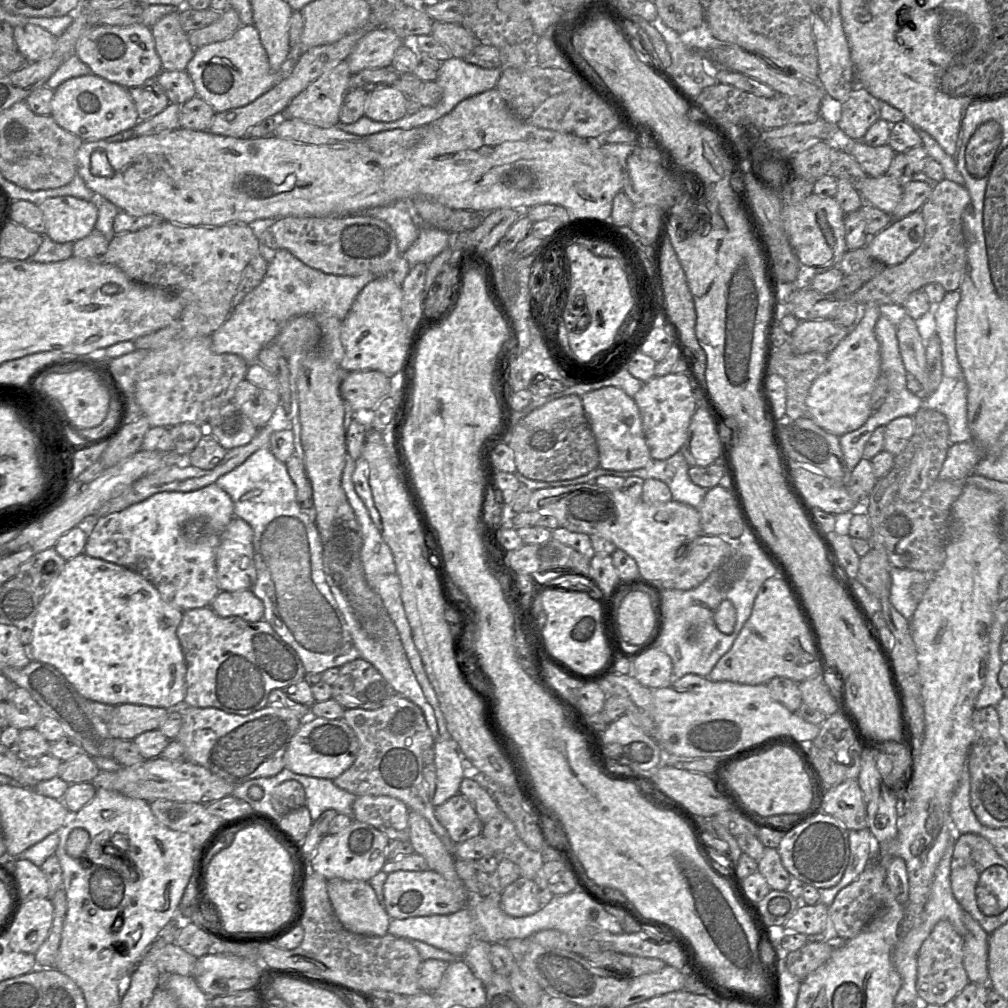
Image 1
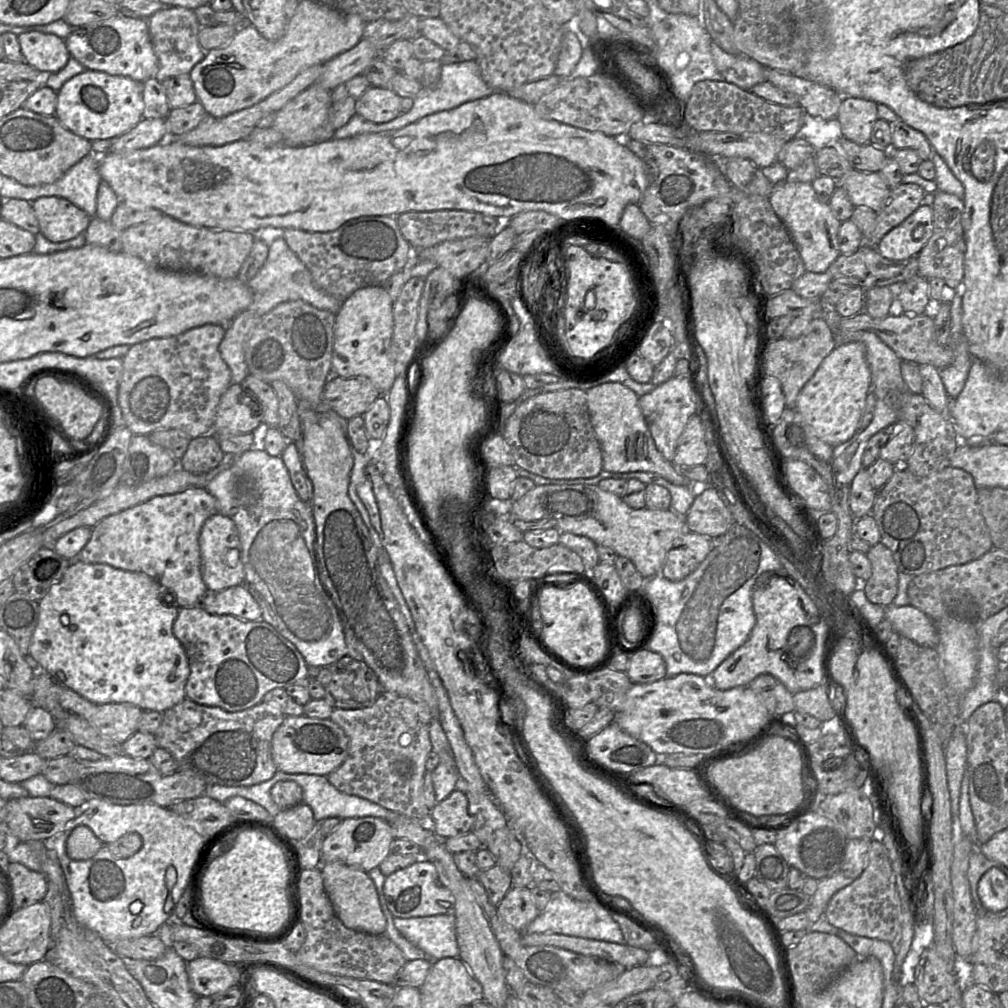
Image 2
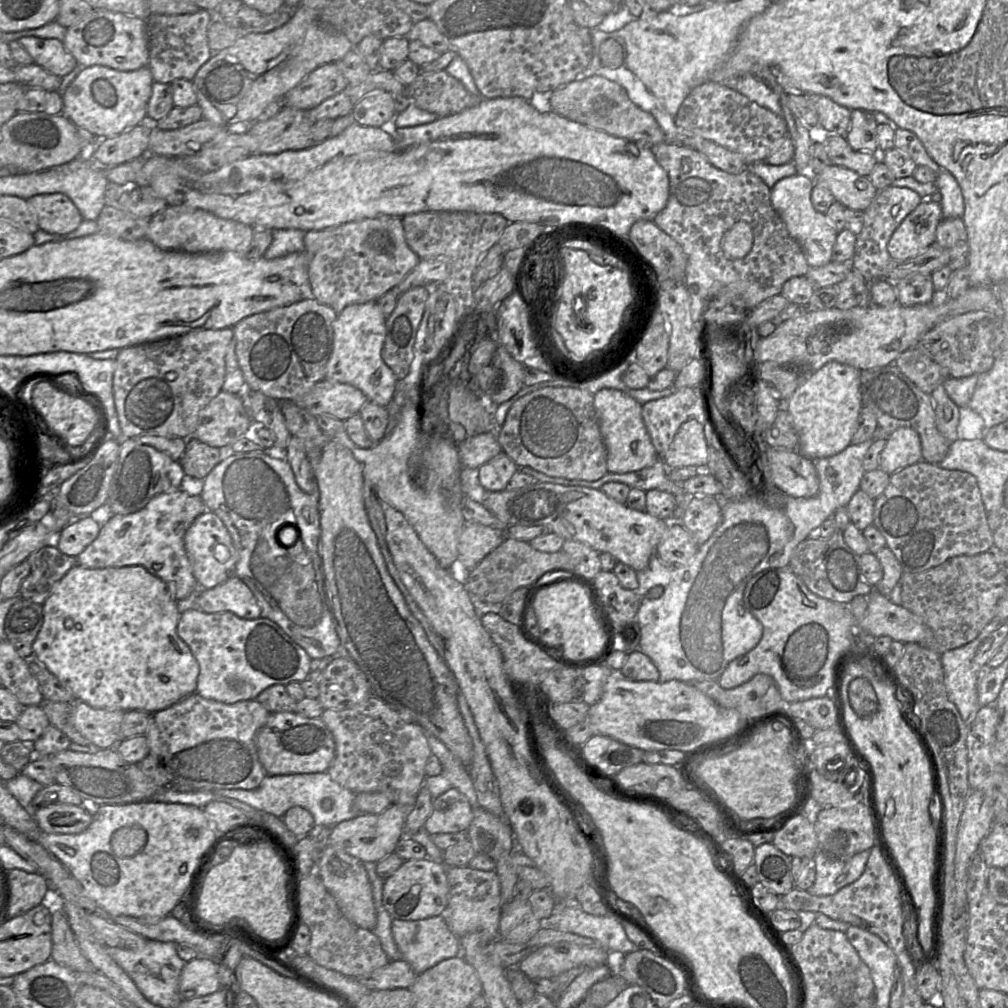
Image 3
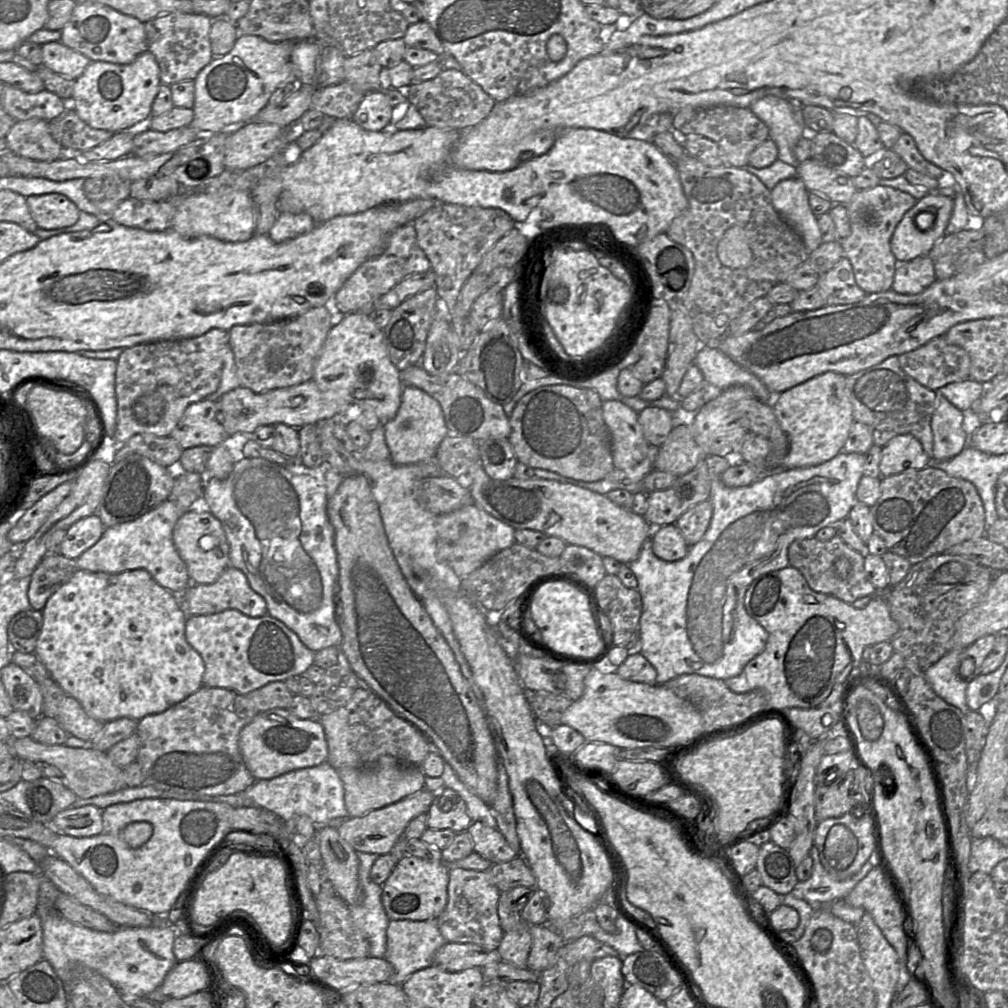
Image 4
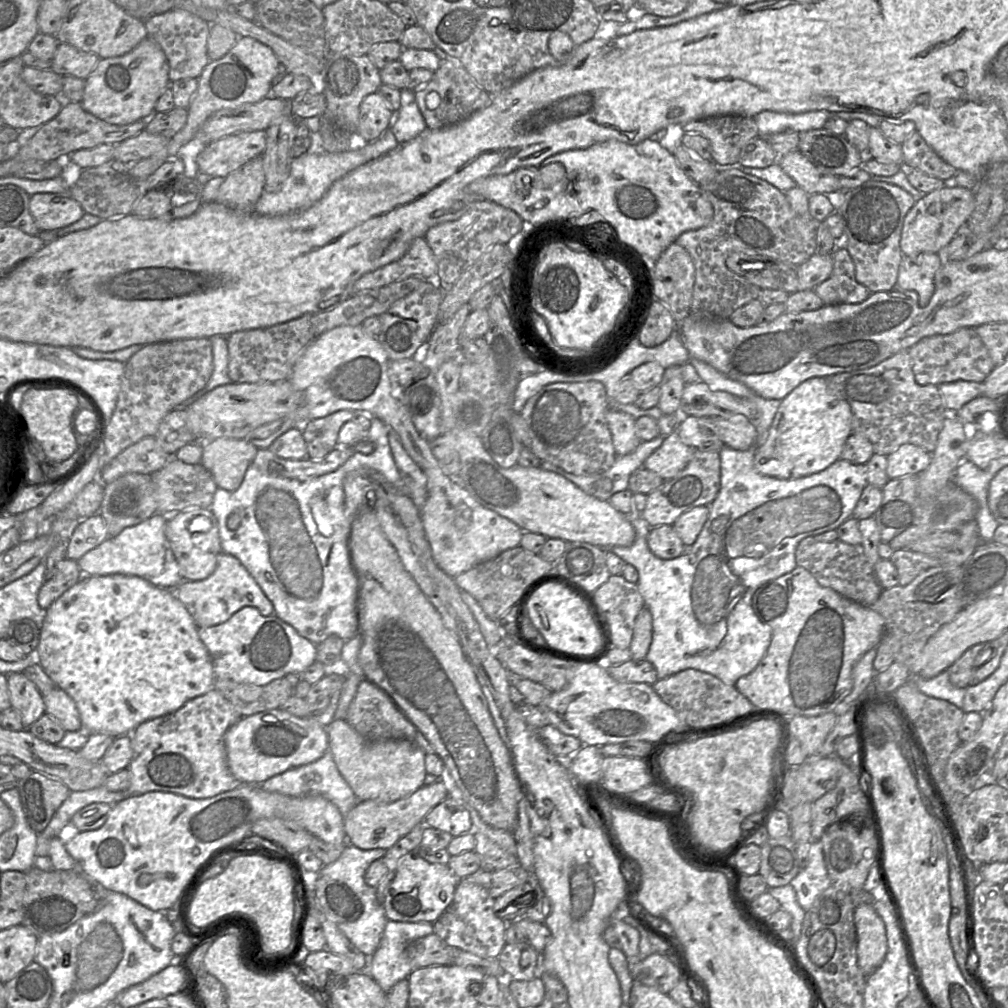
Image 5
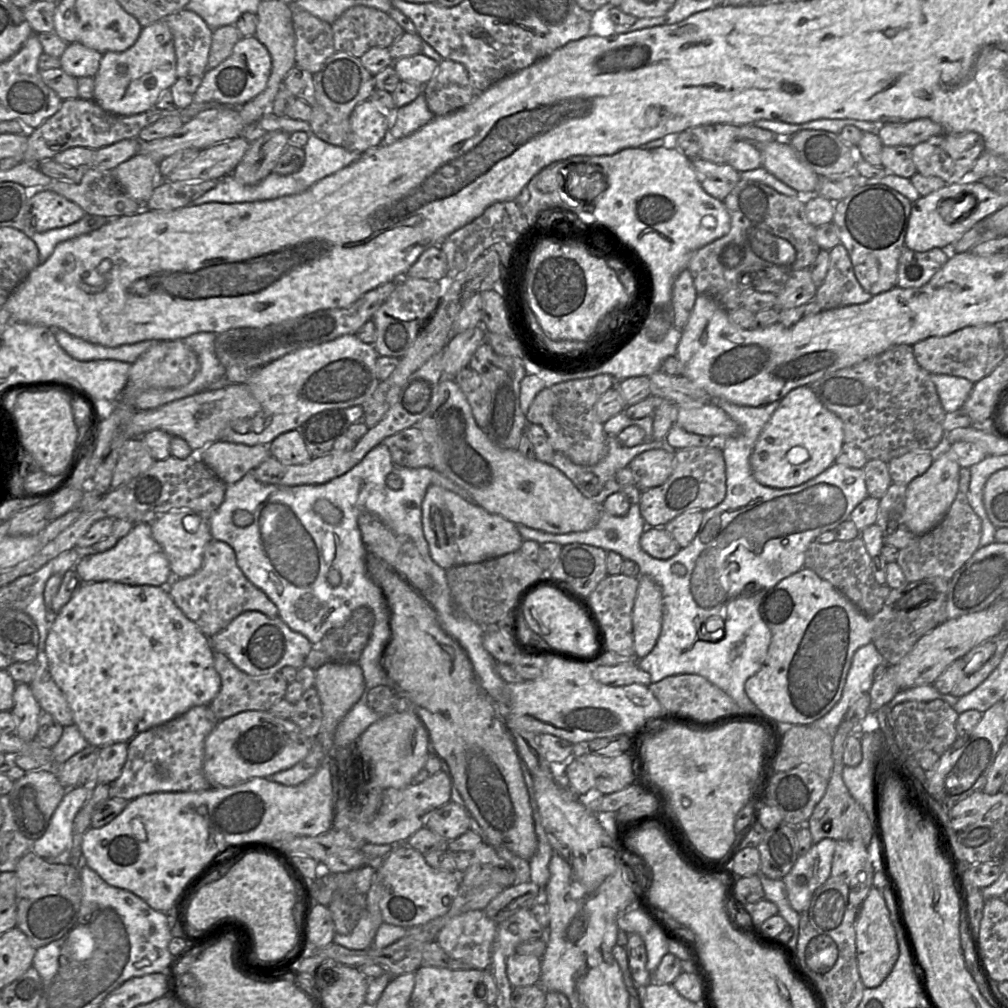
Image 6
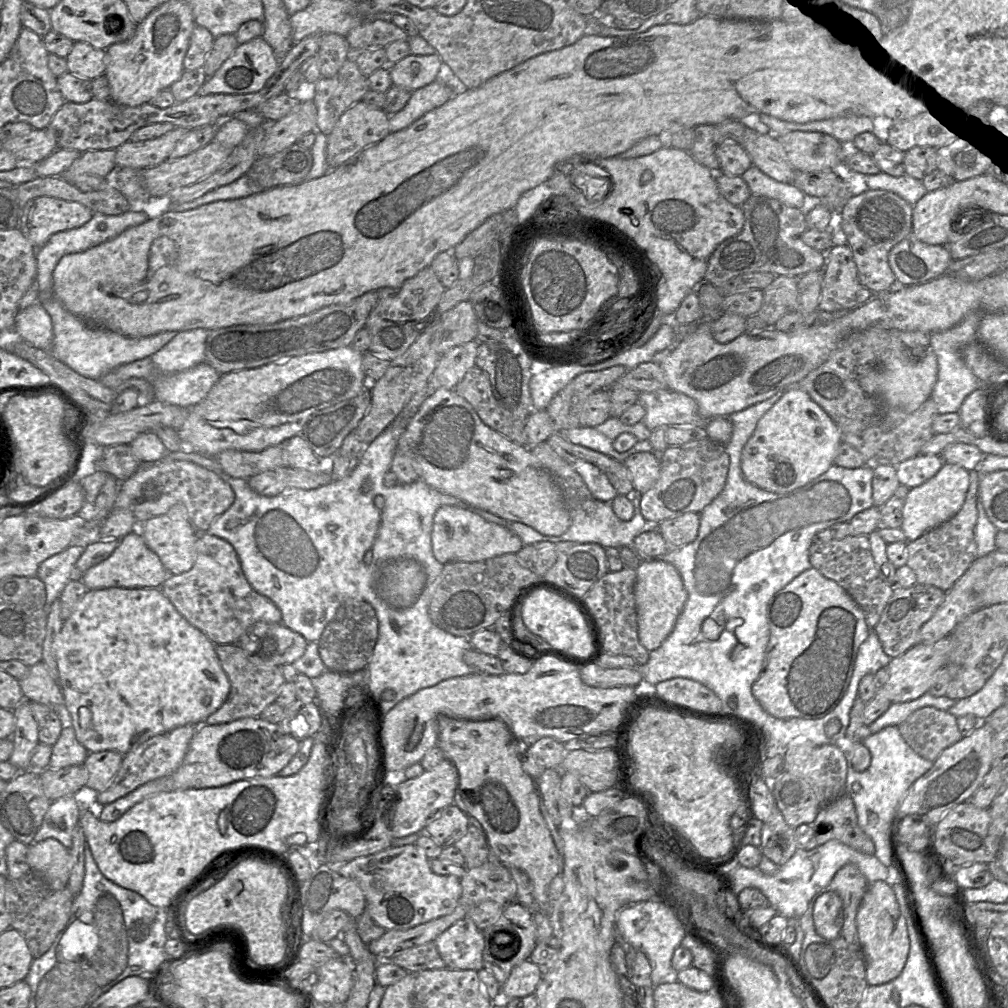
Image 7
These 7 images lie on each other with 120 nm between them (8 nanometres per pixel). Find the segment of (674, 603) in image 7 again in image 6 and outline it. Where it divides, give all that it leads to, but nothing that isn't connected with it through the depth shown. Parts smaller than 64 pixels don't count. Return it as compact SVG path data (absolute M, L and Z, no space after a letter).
M649 576L638 577L638 589L632 611L635 658L648 655L659 638L663 601L660 586Z

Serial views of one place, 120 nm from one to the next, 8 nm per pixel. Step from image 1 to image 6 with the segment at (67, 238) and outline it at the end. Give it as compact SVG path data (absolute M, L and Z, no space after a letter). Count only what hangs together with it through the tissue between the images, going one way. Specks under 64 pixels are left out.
M47 189L31 191L28 199L28 221L34 232L68 226L85 215L79 205Z

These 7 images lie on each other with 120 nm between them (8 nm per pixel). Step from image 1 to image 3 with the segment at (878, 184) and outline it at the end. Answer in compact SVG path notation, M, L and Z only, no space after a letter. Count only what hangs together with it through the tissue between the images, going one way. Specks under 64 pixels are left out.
M836 165L825 167L819 174L812 175L814 182L825 185L838 201L846 208L864 212L878 193L868 176L861 176L848 168Z

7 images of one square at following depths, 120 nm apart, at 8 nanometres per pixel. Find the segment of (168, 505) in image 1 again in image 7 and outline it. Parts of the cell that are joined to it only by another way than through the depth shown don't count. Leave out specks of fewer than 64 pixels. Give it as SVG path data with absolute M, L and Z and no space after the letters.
M137 527L122 538L118 547L107 559L84 572L81 581L88 590L111 587L160 588L168 575L159 557L147 546Z

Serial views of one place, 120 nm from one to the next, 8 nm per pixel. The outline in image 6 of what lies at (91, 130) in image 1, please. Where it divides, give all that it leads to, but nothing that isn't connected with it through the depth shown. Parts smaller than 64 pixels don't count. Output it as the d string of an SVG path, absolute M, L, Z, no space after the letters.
M164 20L143 27L137 41L123 52L106 52L93 77L94 102L104 110L123 116L143 113L155 107L161 94L178 79L171 30Z

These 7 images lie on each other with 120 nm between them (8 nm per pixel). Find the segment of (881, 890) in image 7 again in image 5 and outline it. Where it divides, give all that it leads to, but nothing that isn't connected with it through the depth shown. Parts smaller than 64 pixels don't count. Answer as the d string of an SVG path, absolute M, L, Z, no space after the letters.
M870 904L856 907L854 923L858 965L867 979L883 963L887 953L885 923Z

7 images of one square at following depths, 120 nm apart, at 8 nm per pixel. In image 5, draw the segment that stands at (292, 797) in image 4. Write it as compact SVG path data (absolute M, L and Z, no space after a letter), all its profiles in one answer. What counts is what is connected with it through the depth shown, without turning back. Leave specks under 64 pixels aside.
M329 750L318 760L275 775L259 786L264 791L277 792L291 797L320 795L332 802L343 816L345 816L358 802L352 789L339 772Z

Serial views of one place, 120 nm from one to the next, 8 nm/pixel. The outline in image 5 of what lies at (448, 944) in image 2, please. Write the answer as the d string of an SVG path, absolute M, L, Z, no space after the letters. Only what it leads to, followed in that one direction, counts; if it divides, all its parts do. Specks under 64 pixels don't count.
M387 920L380 943L369 958L367 973L384 992L389 992L413 971L406 955L408 944L430 934L433 934L433 923Z

